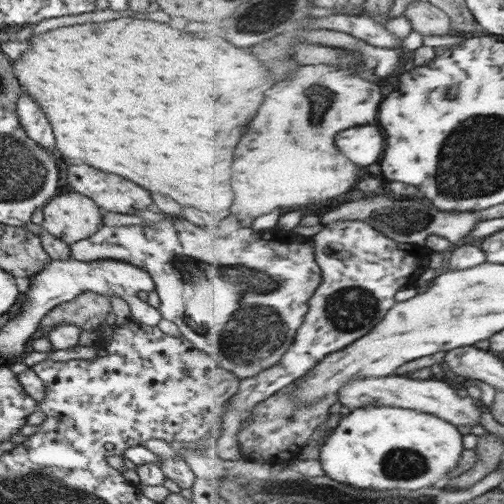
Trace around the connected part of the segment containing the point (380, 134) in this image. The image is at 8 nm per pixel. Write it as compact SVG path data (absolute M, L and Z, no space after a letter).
M366 124L345 130L337 138L341 151L361 166L376 164L386 150L387 135L378 124Z

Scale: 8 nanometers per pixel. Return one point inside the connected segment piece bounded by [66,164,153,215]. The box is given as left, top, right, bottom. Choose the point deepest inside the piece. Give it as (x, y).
(110, 192)

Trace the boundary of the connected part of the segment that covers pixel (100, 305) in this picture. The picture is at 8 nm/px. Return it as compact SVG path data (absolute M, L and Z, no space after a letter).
M86 291L70 300L55 306L44 315L40 326L46 335L53 326L70 323L79 326L81 330L94 329L105 322L112 311L110 298L103 294Z

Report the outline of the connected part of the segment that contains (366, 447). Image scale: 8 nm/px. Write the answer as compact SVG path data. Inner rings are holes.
M370 406L356 410L343 417L339 427L323 441L320 460L326 476L330 479L350 483L358 490L424 490L430 487L446 486L452 472L458 468L466 448L464 434L453 422L426 411L412 410L410 407Z

